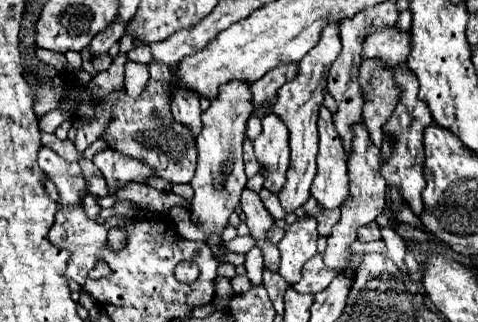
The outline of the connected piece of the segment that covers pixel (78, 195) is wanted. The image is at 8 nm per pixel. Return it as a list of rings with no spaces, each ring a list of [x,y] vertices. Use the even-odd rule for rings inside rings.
[[[49,147],[39,149],[39,167],[59,191],[57,207],[81,207],[85,197],[85,179],[77,163],[67,163]]]

